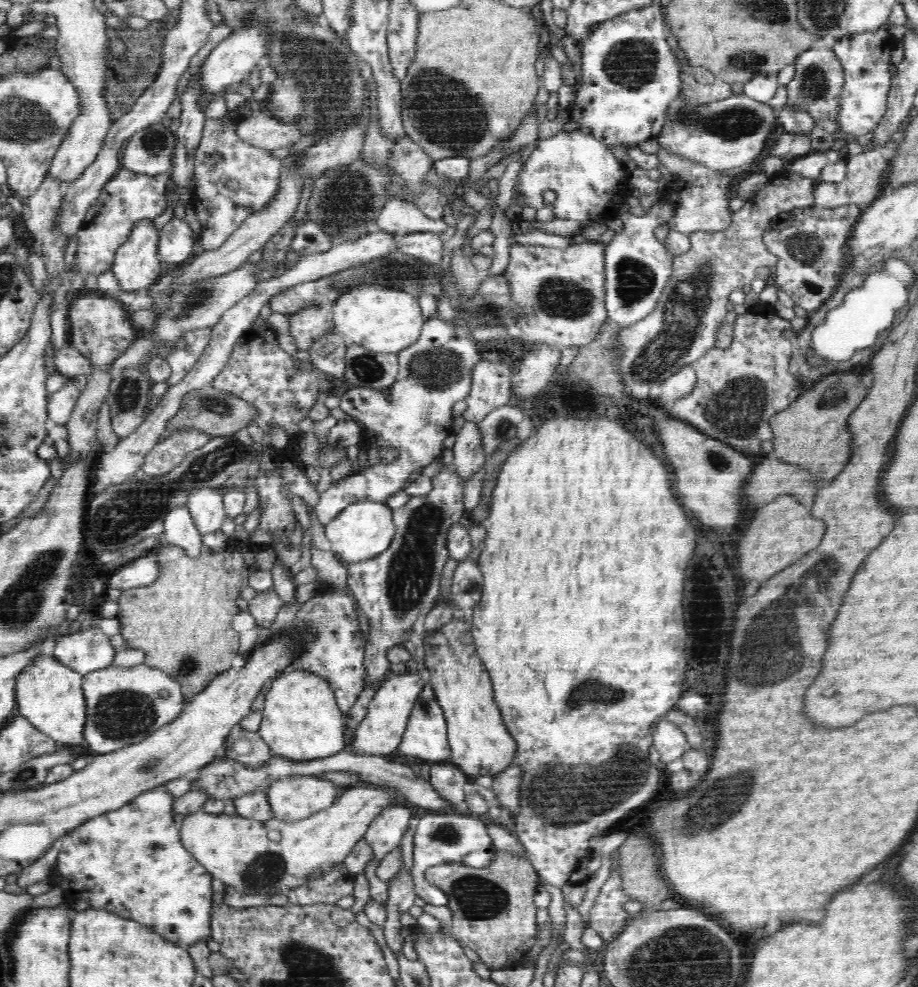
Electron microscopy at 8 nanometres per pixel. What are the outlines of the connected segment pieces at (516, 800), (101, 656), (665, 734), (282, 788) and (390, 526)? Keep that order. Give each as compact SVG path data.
M510 765L504 772L493 776L494 784L491 790L496 795L494 806L509 810L510 814L517 815L520 806L520 784L522 784L522 768Z
M86 625L81 631L62 635L57 640L53 657L80 674L108 668L117 652L110 637L97 626Z
M658 720L652 732L653 746L661 756L660 765L672 763L691 748L685 732L669 720Z
M314 776L288 777L268 787L268 801L274 818L298 822L329 808L338 799L337 787Z
M361 500L347 506L325 526L325 535L331 542L331 551L346 564L365 561L384 552L395 535L393 510L385 503Z

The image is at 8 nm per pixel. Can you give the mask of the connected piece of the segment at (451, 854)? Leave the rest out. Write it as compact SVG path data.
M441 811L438 814L426 814L417 818L416 834L413 842L413 865L411 867L412 880L418 897L427 904L447 906L448 895L429 879L425 872L431 866L458 863L472 868L484 868L495 860L497 848L486 834L486 826L482 824L482 817L460 816L460 812Z

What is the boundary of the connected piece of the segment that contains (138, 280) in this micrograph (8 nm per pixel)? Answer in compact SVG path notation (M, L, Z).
M152 218L138 221L133 226L133 232L130 233L128 240L118 247L111 270L118 279L122 292L136 293L142 288L148 289L158 281L160 274L162 274L165 264L159 258L158 254L160 230L156 229L156 225L152 222Z

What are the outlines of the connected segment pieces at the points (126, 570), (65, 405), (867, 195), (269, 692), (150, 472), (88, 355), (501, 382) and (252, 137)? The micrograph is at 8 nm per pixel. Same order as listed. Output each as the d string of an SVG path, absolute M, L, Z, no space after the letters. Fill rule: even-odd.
M148 552L143 557L126 562L117 571L110 575L109 588L123 591L133 590L136 587L148 586L160 574L158 557L155 552Z
M68 378L67 383L49 395L47 400L47 413L50 421L55 425L67 426L74 406L78 402L80 388L74 378Z
M864 149L858 156L847 155L847 175L842 182L829 183L817 181L814 188L814 204L822 208L846 206L847 203L854 203L858 206L868 207L872 201L881 196L884 192L885 178L888 170L887 157L880 157L878 149Z
M286 670L270 681L264 695L263 718L258 733L274 756L284 757L290 762L317 761L317 758L328 757L346 749L349 735L343 723L342 711L334 697L334 689L330 688L326 679L306 670Z
M192 429L173 433L152 447L152 450L146 454L141 469L146 477L162 476L174 470L192 450L204 447L211 438L206 433Z
M80 291L70 302L68 310L68 342L92 366L108 368L125 353L137 338L137 330L125 306L116 298L103 296L97 291Z
M479 362L471 371L472 386L466 396L466 412L462 414L466 422L480 423L490 411L508 405L512 398L510 388L510 362Z
M254 112L237 124L237 134L242 142L264 150L280 150L286 152L292 144L297 143L302 134L300 125L284 123L270 112Z

